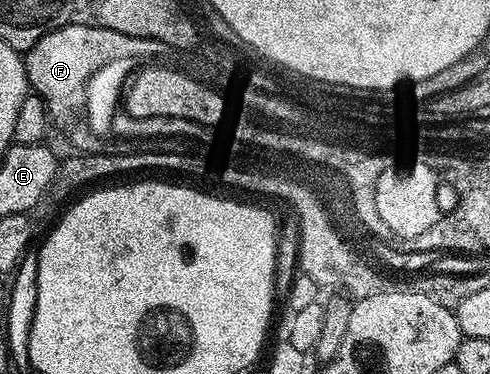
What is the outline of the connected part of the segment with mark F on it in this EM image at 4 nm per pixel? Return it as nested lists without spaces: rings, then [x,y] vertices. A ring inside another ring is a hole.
[[[67,22],[44,34],[25,53],[26,82],[29,91],[44,102],[50,123],[58,132],[65,129],[71,140],[86,153],[105,153],[107,141],[96,135],[86,117],[86,91],[89,79],[98,70],[118,58],[145,58],[162,56],[168,48],[164,42],[152,38],[136,38],[120,34],[120,30],[108,30],[97,22],[74,24]]]

